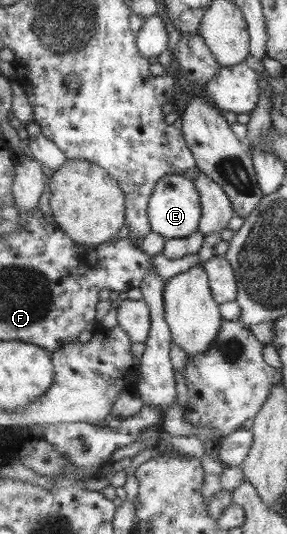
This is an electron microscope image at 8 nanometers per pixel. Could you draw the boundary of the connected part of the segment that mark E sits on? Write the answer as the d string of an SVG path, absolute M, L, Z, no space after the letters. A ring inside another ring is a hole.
M169 174L155 187L148 206L152 231L164 240L187 238L199 232L202 221L202 198L193 179L182 174Z

